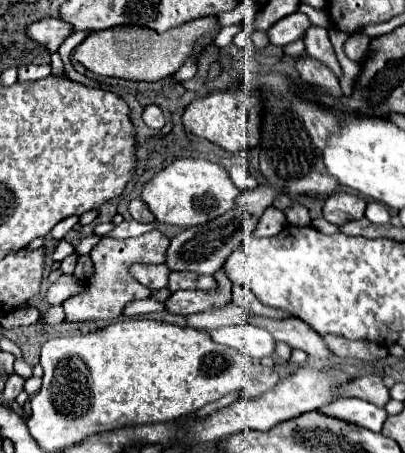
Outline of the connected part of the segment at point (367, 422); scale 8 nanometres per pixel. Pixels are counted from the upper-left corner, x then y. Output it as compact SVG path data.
M353 397L337 399L337 401L321 407L319 411L323 411L325 415L331 415L331 417L337 417L337 419L345 419L349 423L357 423L371 431L381 431L383 423L387 419L387 411L383 407L377 407L369 401L353 399Z

